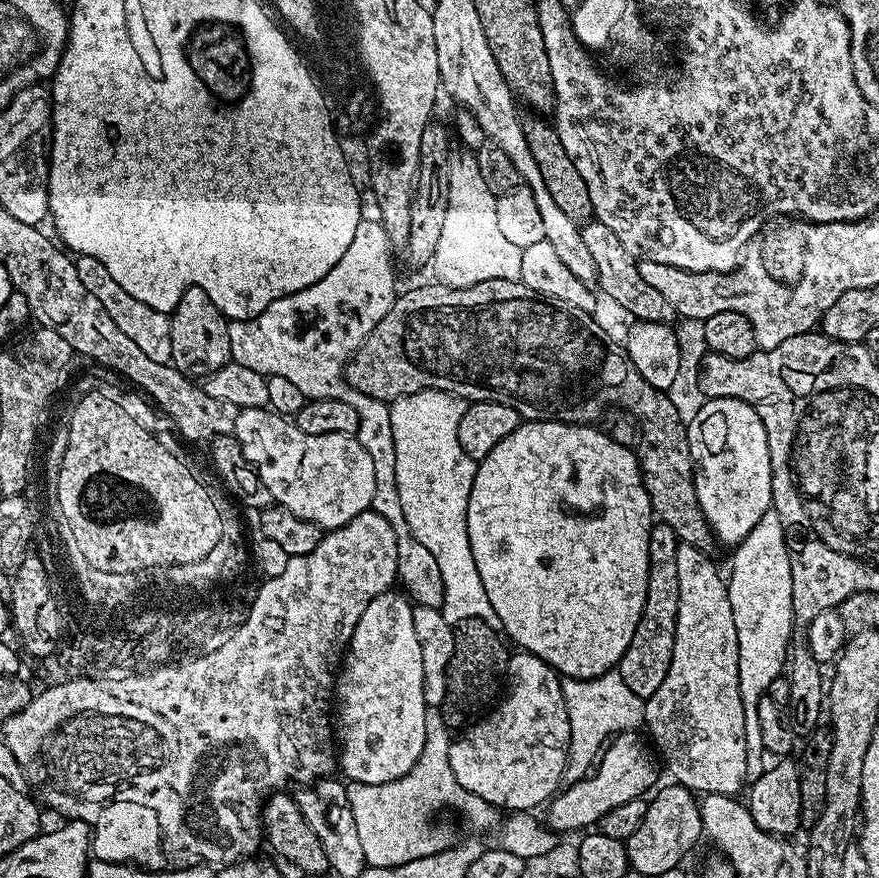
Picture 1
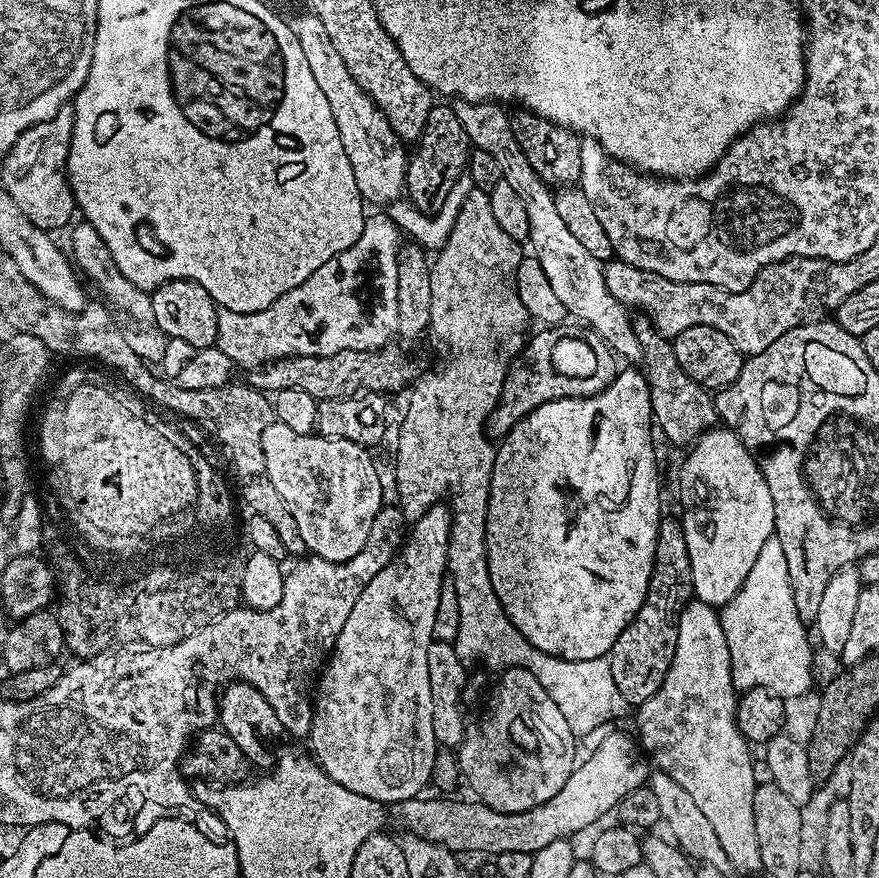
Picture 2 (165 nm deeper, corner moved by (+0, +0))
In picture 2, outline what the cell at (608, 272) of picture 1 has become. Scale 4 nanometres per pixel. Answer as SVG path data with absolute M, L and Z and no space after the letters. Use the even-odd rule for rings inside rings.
M632 316L634 334L638 337L638 346L642 346L642 368L648 378L650 398L652 399L652 419L655 427L664 431L664 436L676 448L687 449L696 439L710 428L717 427L716 401L713 393L704 388L674 358L674 346L671 339L662 335L649 316Z

